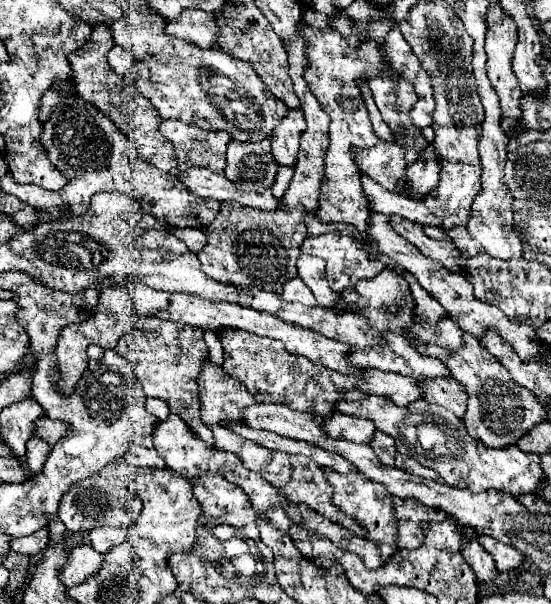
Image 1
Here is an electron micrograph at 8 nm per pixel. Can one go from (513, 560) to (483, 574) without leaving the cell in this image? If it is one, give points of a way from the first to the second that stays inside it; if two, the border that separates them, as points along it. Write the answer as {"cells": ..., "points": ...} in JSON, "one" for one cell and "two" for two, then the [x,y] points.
{"cells":"two","points":[[474,537],[480,543],[480,546],[484,548],[484,550],[487,550],[493,556],[497,571],[499,572]]}

